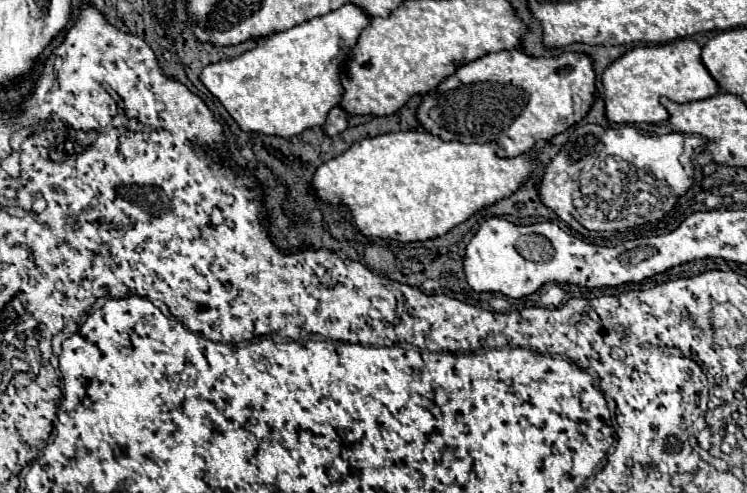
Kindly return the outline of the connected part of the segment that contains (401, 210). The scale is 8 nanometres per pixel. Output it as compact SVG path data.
M398 131L368 137L316 169L312 177L312 195L324 205L346 207L350 223L366 237L394 239L402 243L428 241L448 233L458 223L464 223L478 209L508 197L532 173L534 161L528 153L512 159L500 159L496 149L498 147L494 143L464 145L458 141L442 141L440 137L424 131Z

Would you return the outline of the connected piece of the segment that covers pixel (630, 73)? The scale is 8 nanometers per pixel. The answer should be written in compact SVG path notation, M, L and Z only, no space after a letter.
M676 39L666 45L634 47L614 61L602 73L604 85L604 117L610 123L664 123L668 111L660 105L660 97L676 103L690 103L718 93L716 81L700 59L700 45L692 39Z

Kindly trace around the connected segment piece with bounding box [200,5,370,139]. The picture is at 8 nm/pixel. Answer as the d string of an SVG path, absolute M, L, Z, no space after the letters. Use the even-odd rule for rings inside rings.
M342 5L340 9L328 15L314 17L310 21L294 25L292 29L264 37L256 43L254 49L234 59L224 59L204 67L204 71L200 73L200 81L224 105L224 109L230 113L230 117L238 123L242 131L278 135L278 137L290 139L294 135L300 135L306 129L322 127L328 111L338 105L342 95L342 85L338 77L340 65L344 61L344 55L348 55L348 51L354 47L360 31L368 23L370 19L364 15L362 9L354 5Z

